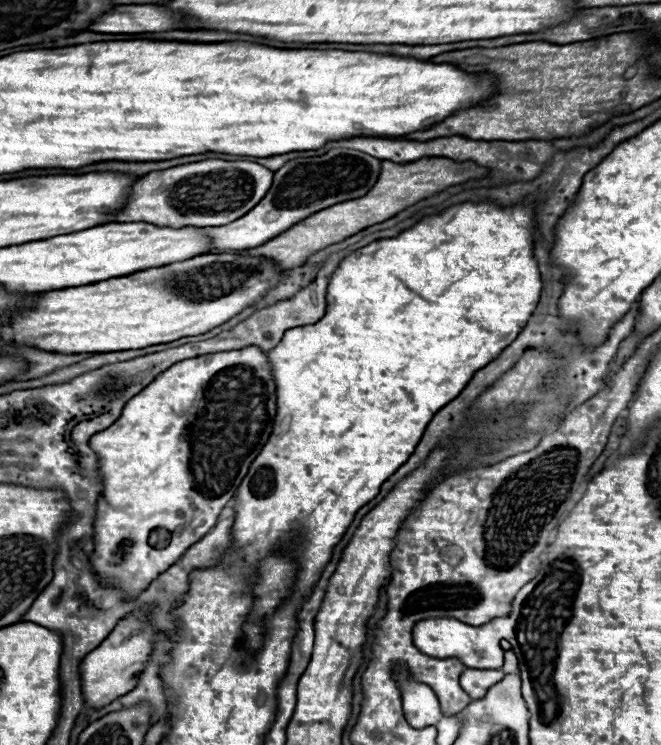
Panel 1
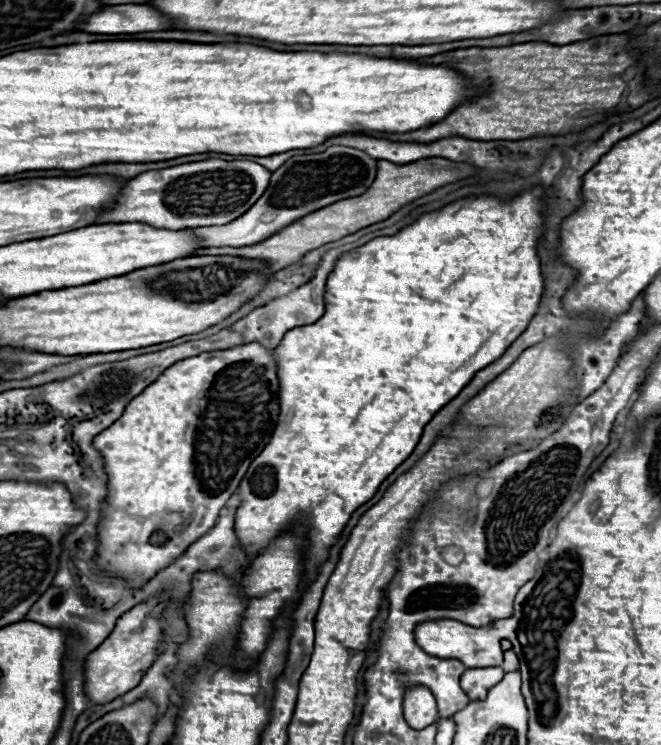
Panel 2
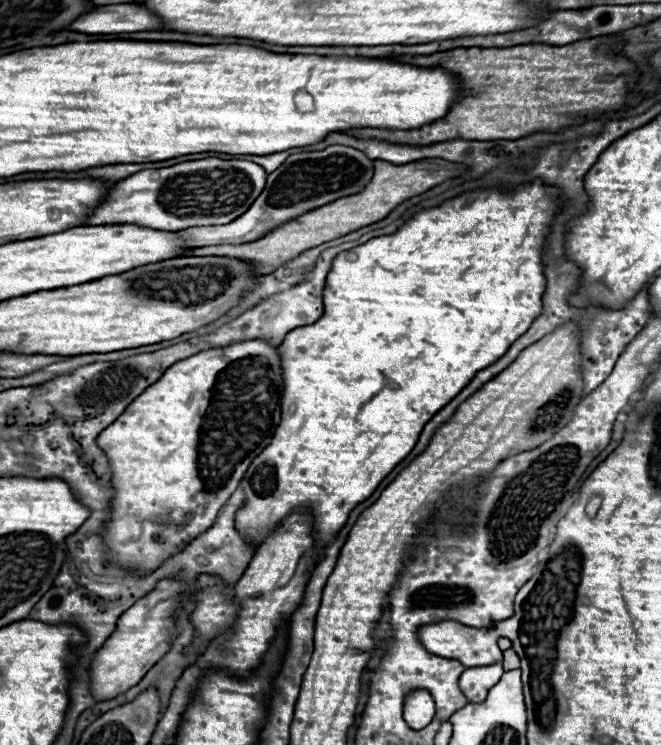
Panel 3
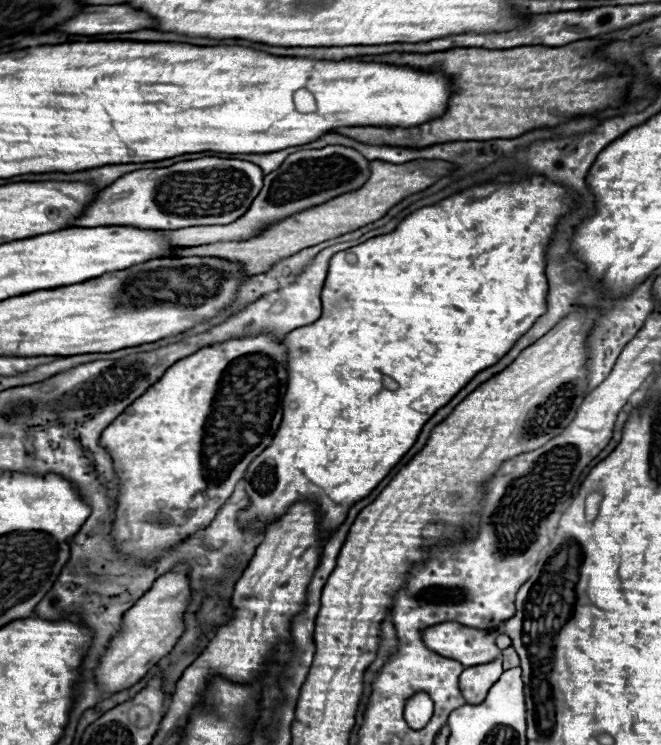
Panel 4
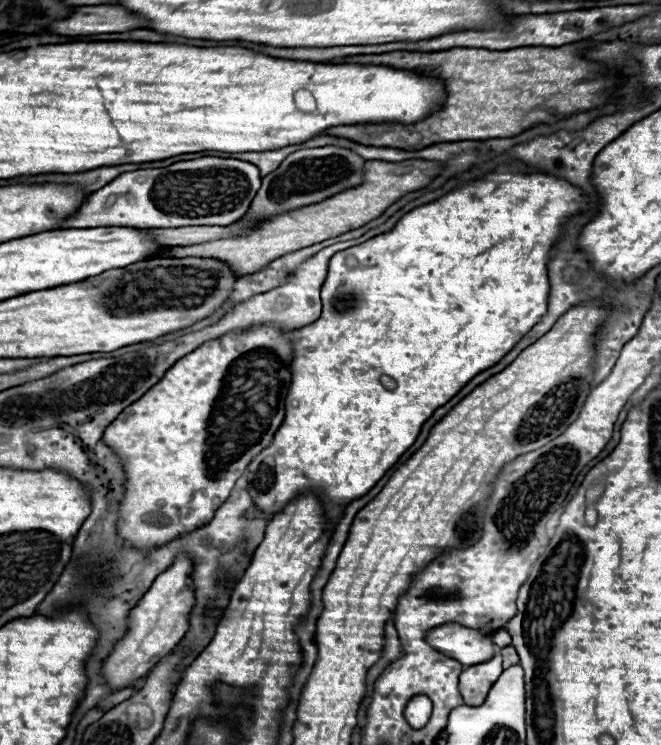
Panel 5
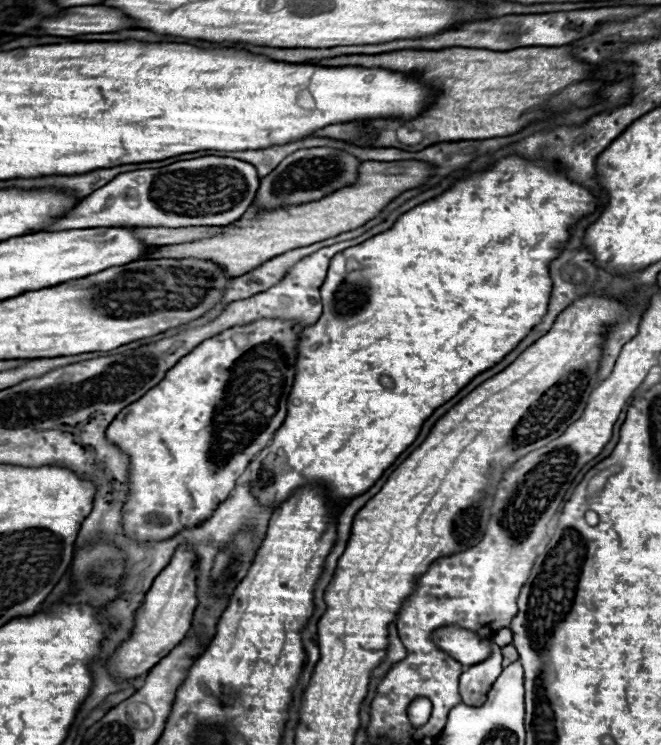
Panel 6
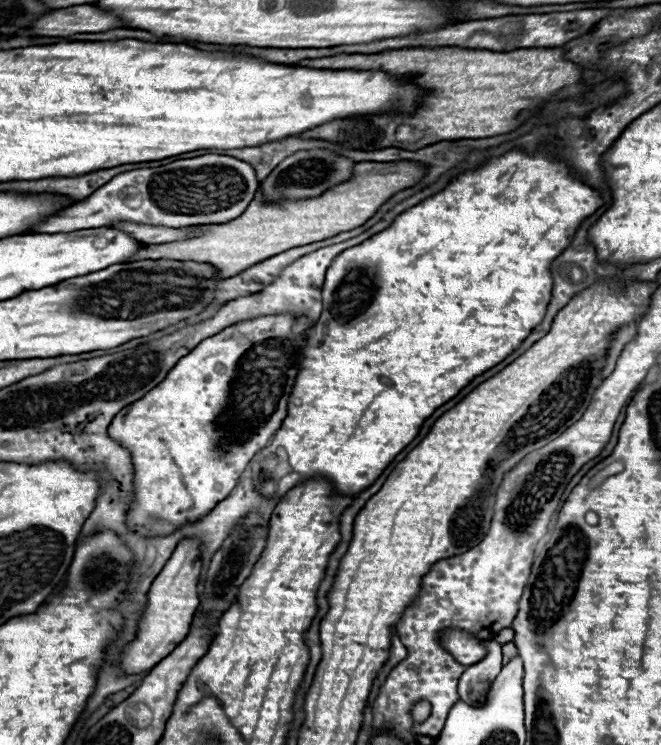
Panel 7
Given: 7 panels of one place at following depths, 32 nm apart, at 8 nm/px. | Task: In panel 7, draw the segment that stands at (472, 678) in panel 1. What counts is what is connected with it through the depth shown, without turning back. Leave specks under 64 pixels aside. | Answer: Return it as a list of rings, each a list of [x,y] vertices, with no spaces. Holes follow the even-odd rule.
[[[486,640],[486,648],[488,654],[478,664],[468,666],[466,672],[460,676],[458,684],[460,698],[472,706],[478,706],[486,700],[486,692],[502,668],[500,644],[496,640]]]

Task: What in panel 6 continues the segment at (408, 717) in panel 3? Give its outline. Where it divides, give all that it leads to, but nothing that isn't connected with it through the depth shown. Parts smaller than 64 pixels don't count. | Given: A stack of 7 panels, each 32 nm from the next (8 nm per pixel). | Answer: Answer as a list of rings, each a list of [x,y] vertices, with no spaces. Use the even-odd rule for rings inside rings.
[[[418,698],[410,704],[410,720],[414,726],[420,726],[428,720],[430,716],[430,710],[432,710],[432,704],[428,698]]]

